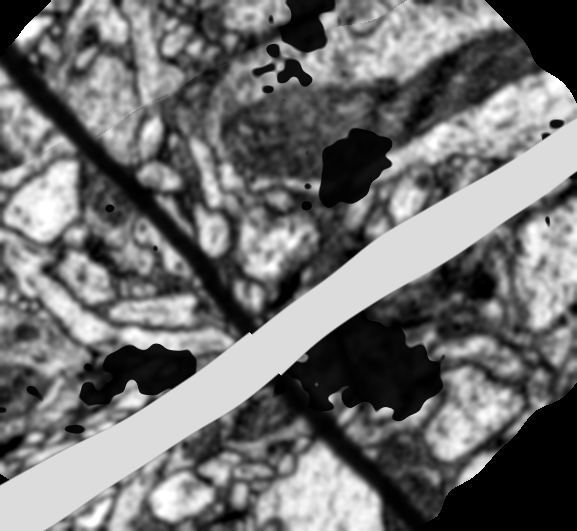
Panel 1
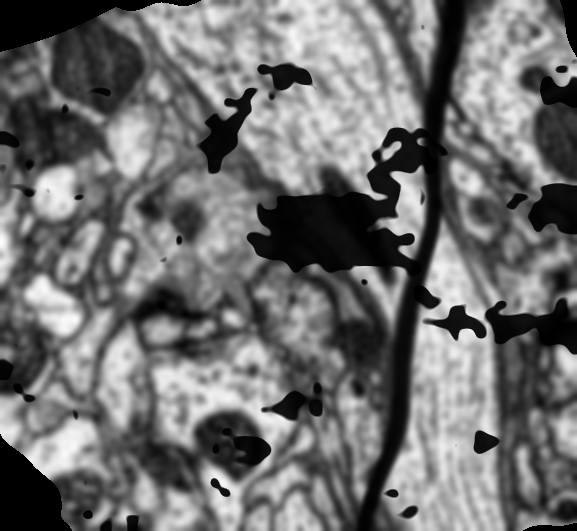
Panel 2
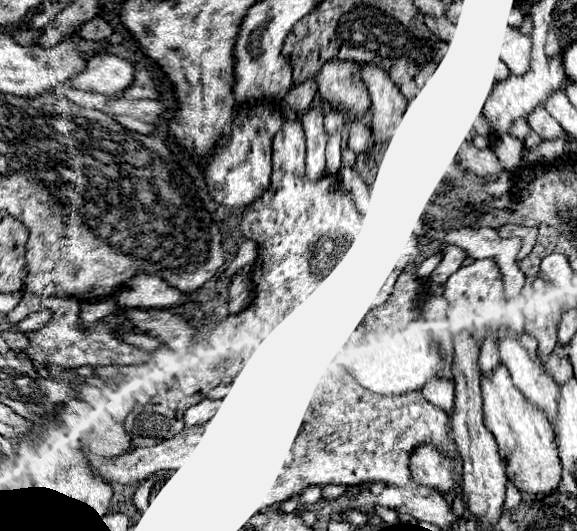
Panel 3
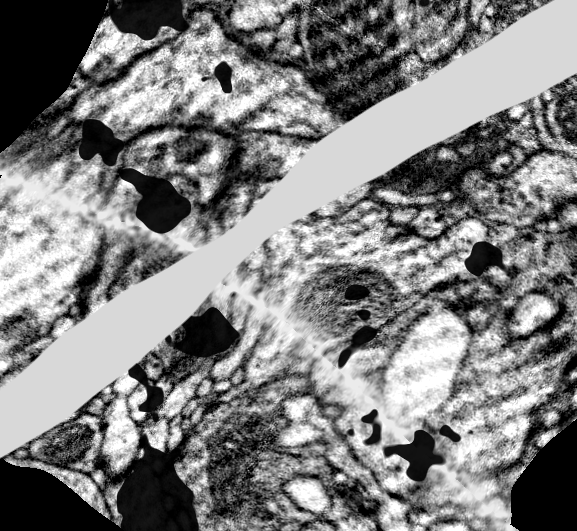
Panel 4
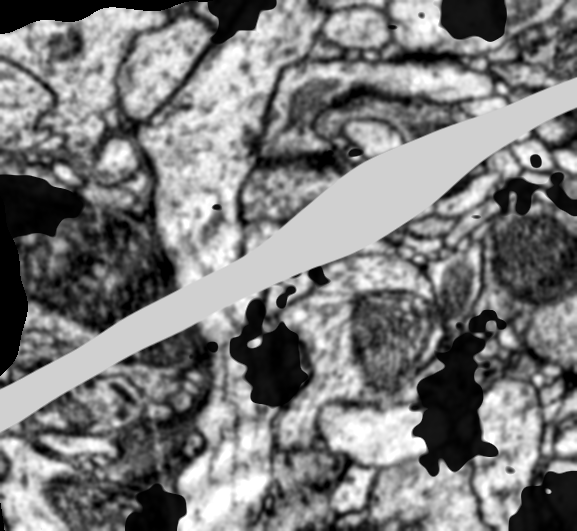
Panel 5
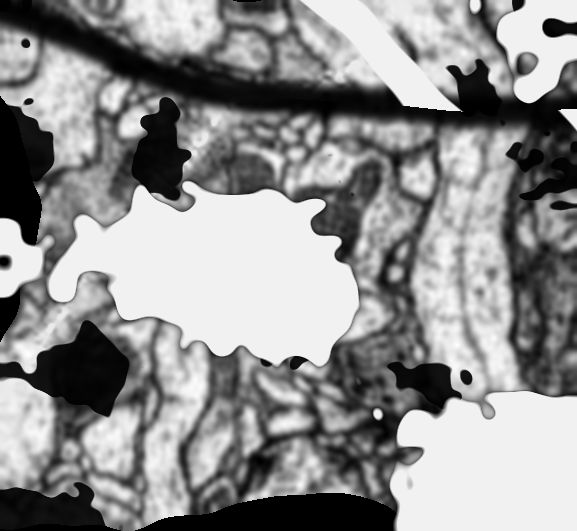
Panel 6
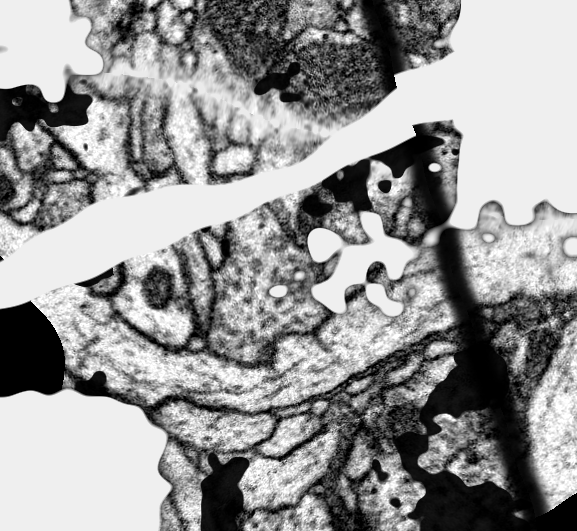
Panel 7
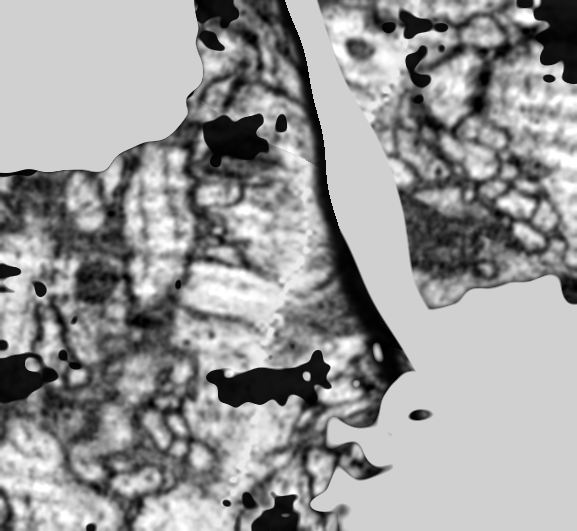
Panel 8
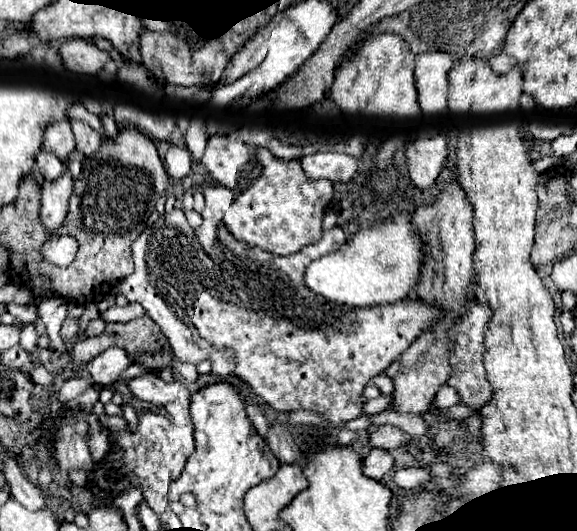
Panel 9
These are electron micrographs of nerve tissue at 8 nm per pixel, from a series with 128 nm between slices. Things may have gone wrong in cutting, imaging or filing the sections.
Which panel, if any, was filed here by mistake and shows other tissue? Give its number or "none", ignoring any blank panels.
2

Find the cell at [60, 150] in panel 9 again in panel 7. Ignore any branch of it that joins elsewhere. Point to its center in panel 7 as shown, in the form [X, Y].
[171, 26]

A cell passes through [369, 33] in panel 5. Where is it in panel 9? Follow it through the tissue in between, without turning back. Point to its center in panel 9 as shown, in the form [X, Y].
[80, 57]

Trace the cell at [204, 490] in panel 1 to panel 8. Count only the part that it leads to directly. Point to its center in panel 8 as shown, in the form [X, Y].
[473, 129]

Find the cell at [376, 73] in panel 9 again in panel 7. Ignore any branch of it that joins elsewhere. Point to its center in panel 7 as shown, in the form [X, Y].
[228, 431]

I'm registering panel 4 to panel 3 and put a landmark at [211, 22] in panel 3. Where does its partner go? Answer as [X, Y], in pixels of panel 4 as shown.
[170, 85]

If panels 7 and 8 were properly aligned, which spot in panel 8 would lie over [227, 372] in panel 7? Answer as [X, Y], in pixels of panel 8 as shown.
[259, 85]

